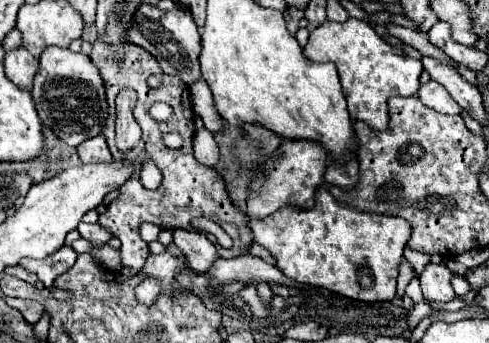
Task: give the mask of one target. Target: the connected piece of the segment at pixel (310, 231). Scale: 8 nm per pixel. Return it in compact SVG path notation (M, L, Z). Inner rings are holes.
M319 189L315 195L313 209L299 209L285 205L267 219L251 219L249 229L253 239L267 247L277 259L277 267L291 279L299 283L309 283L315 287L325 287L339 295L361 299L361 301L389 301L395 297L399 263L403 261L403 249L411 237L411 225L403 217L367 213L357 207L339 203L327 189Z

